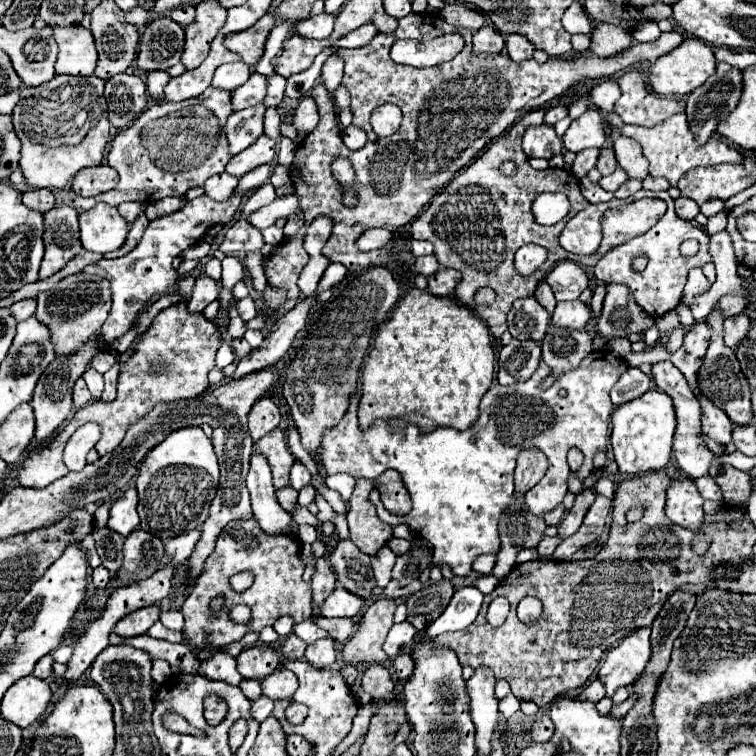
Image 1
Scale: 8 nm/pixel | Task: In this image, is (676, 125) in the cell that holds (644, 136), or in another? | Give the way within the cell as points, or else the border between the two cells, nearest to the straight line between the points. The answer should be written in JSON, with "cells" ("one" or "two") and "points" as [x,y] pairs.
{"cells":"one","points":[[660,134]]}

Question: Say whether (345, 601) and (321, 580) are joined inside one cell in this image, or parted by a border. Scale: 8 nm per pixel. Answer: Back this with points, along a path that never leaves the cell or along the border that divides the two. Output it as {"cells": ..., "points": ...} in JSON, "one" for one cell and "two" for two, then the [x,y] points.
{"cells":"two","points":[[323,616],[322,607],[324,601],[326,601],[326,599],[334,592],[334,589],[338,585]]}

